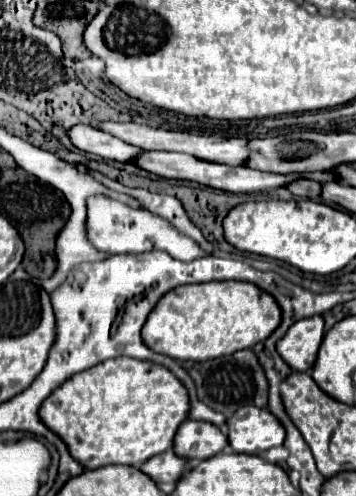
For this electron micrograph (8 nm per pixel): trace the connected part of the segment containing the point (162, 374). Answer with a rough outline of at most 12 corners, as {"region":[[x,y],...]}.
{"region":[[108,359],[42,421],[86,469],[174,447],[188,389],[164,365]]}

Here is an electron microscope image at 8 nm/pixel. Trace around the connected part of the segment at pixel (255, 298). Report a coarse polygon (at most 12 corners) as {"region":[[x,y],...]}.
{"region":[[248,281],[182,285],[142,339],[178,361],[250,349],[282,323]]}

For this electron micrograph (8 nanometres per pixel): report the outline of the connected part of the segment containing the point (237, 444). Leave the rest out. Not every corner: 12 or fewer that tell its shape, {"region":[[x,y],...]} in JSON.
{"region":[[238,409],[222,453],[258,455],[284,445],[286,429],[268,409]]}

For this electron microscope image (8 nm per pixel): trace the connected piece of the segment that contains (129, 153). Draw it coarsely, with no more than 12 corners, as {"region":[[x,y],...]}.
{"region":[[76,125],[68,135],[78,149],[104,159],[130,163],[134,149],[110,133]]}

